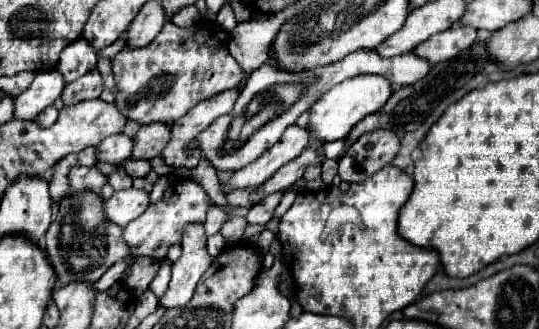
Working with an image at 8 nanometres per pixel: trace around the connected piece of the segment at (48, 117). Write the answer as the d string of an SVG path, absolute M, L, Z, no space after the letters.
M46 107L46 109L34 119L34 123L40 125L40 127L50 127L50 125L56 121L56 117L58 117L58 109L56 109L56 107Z

